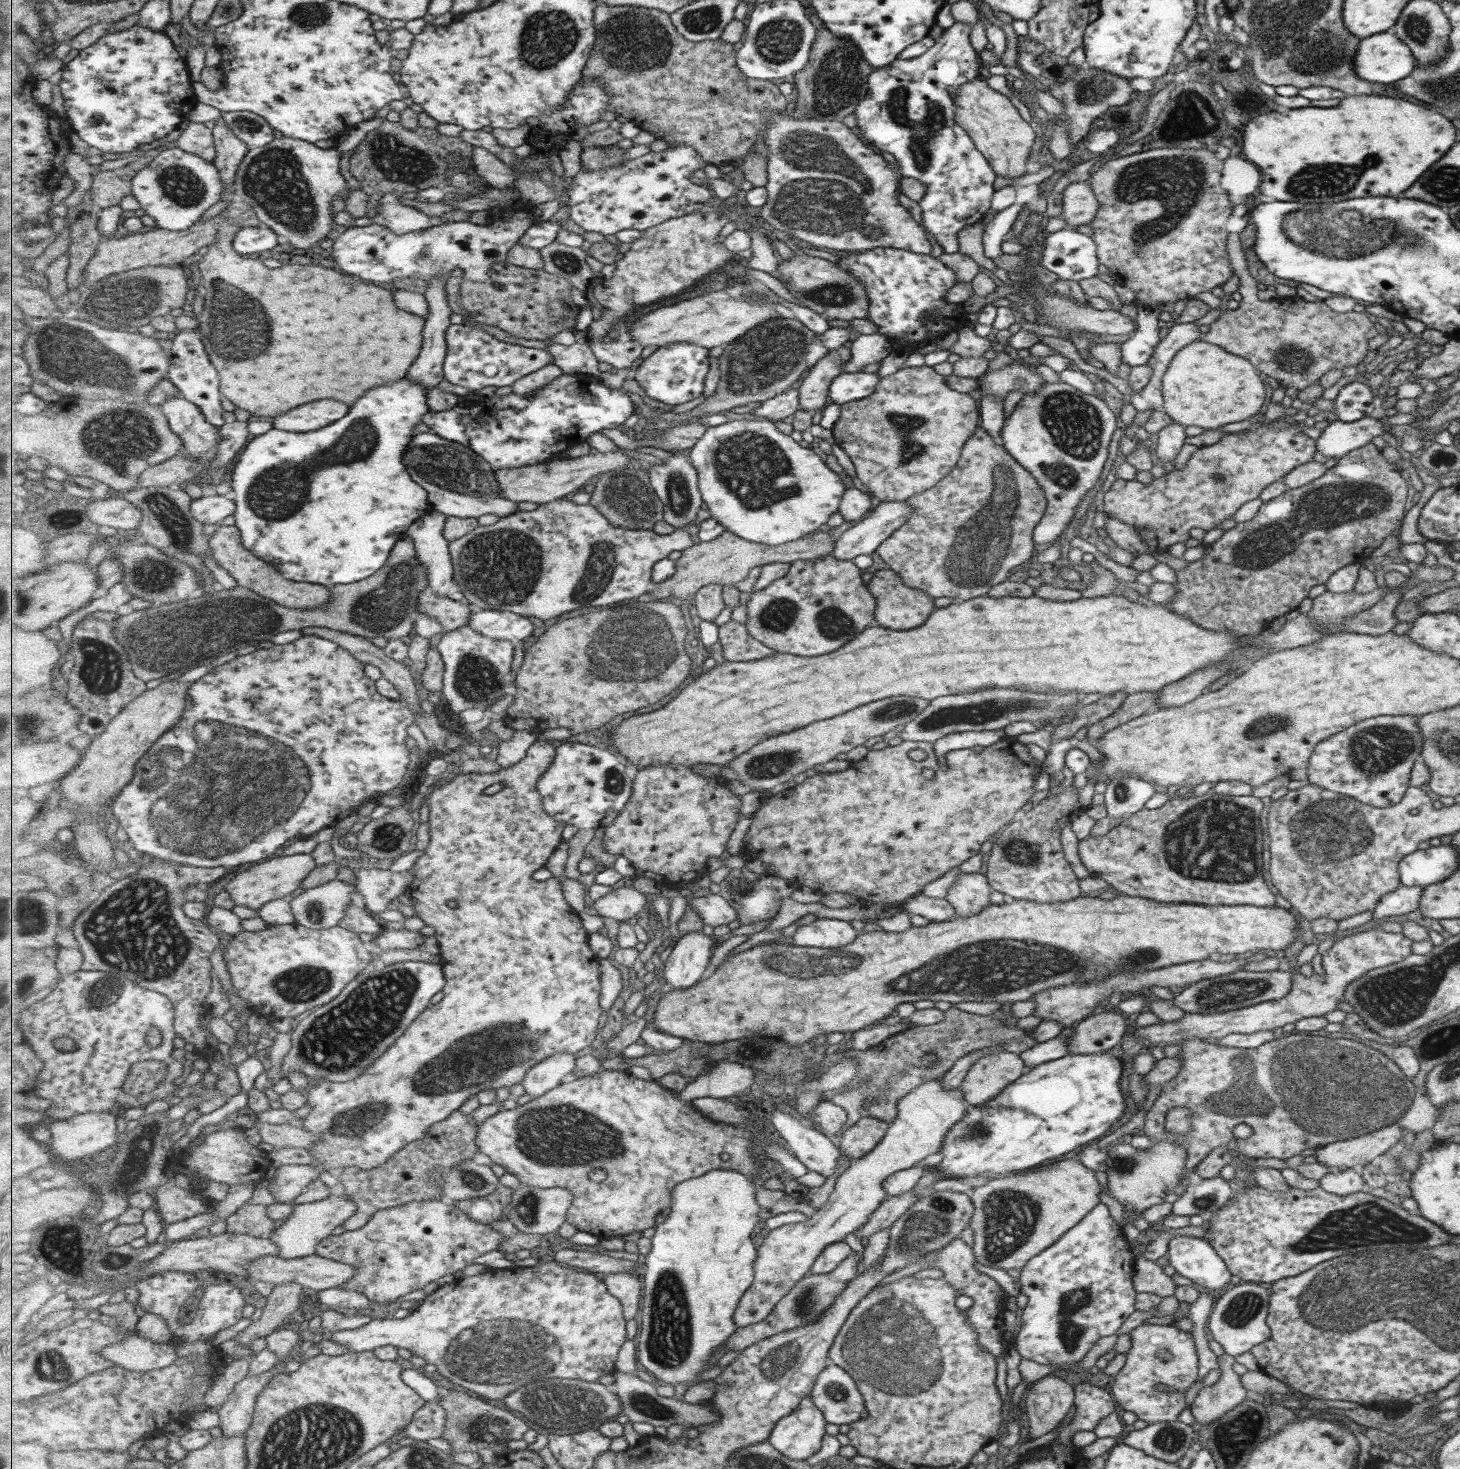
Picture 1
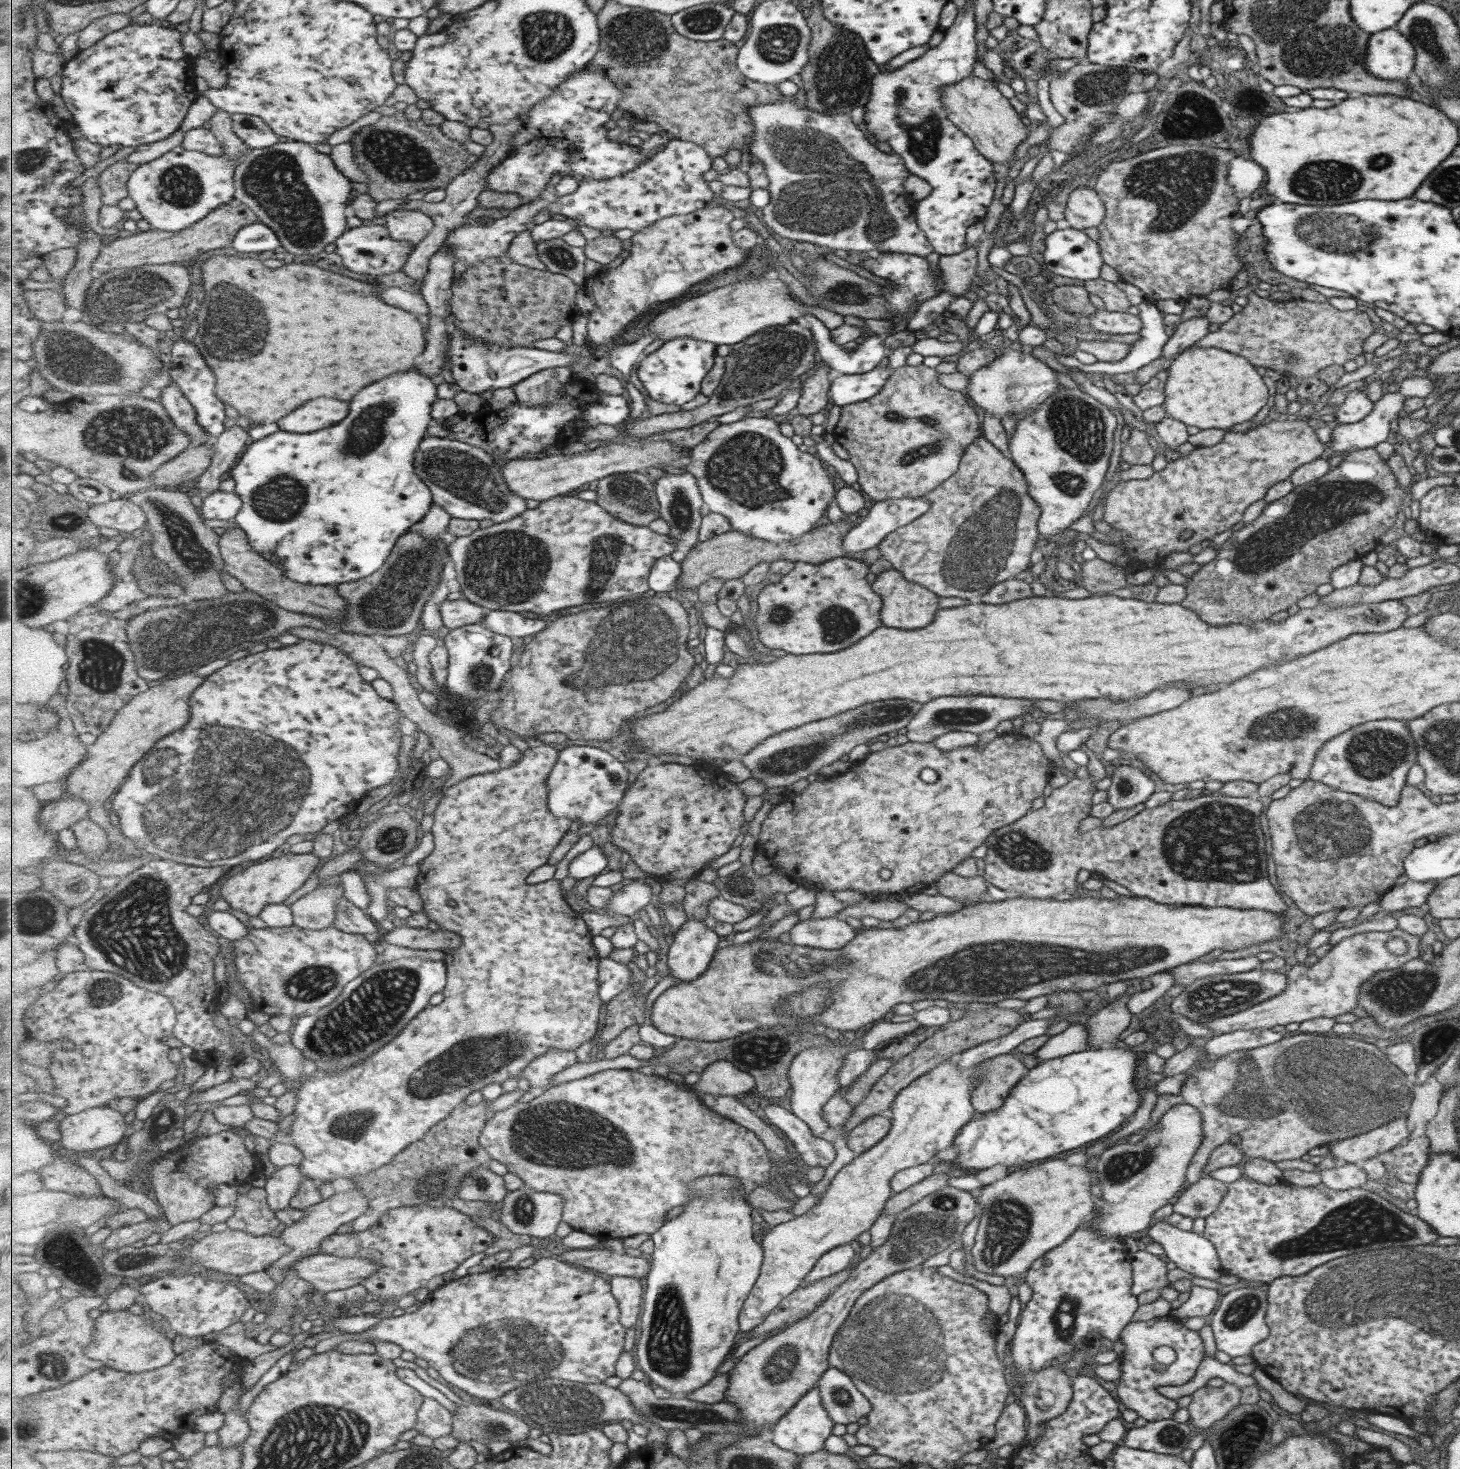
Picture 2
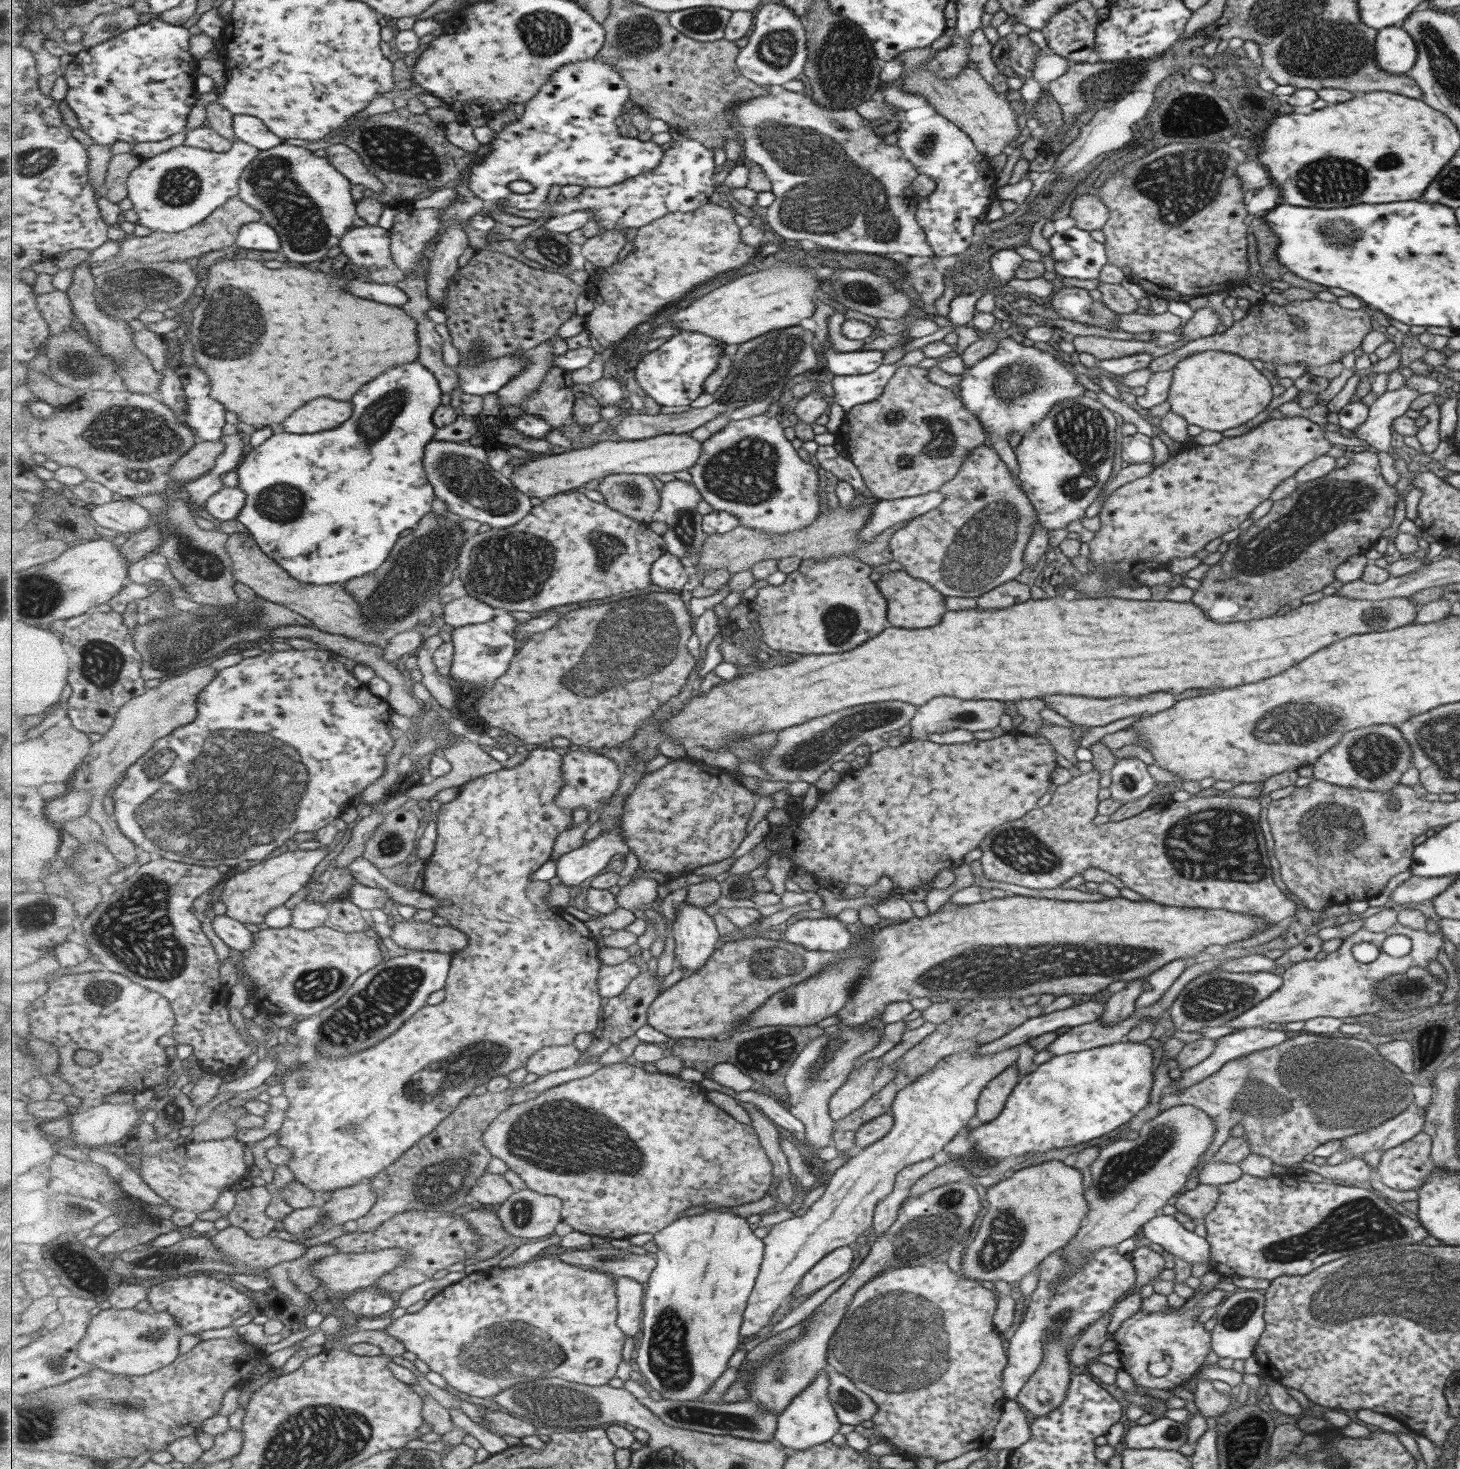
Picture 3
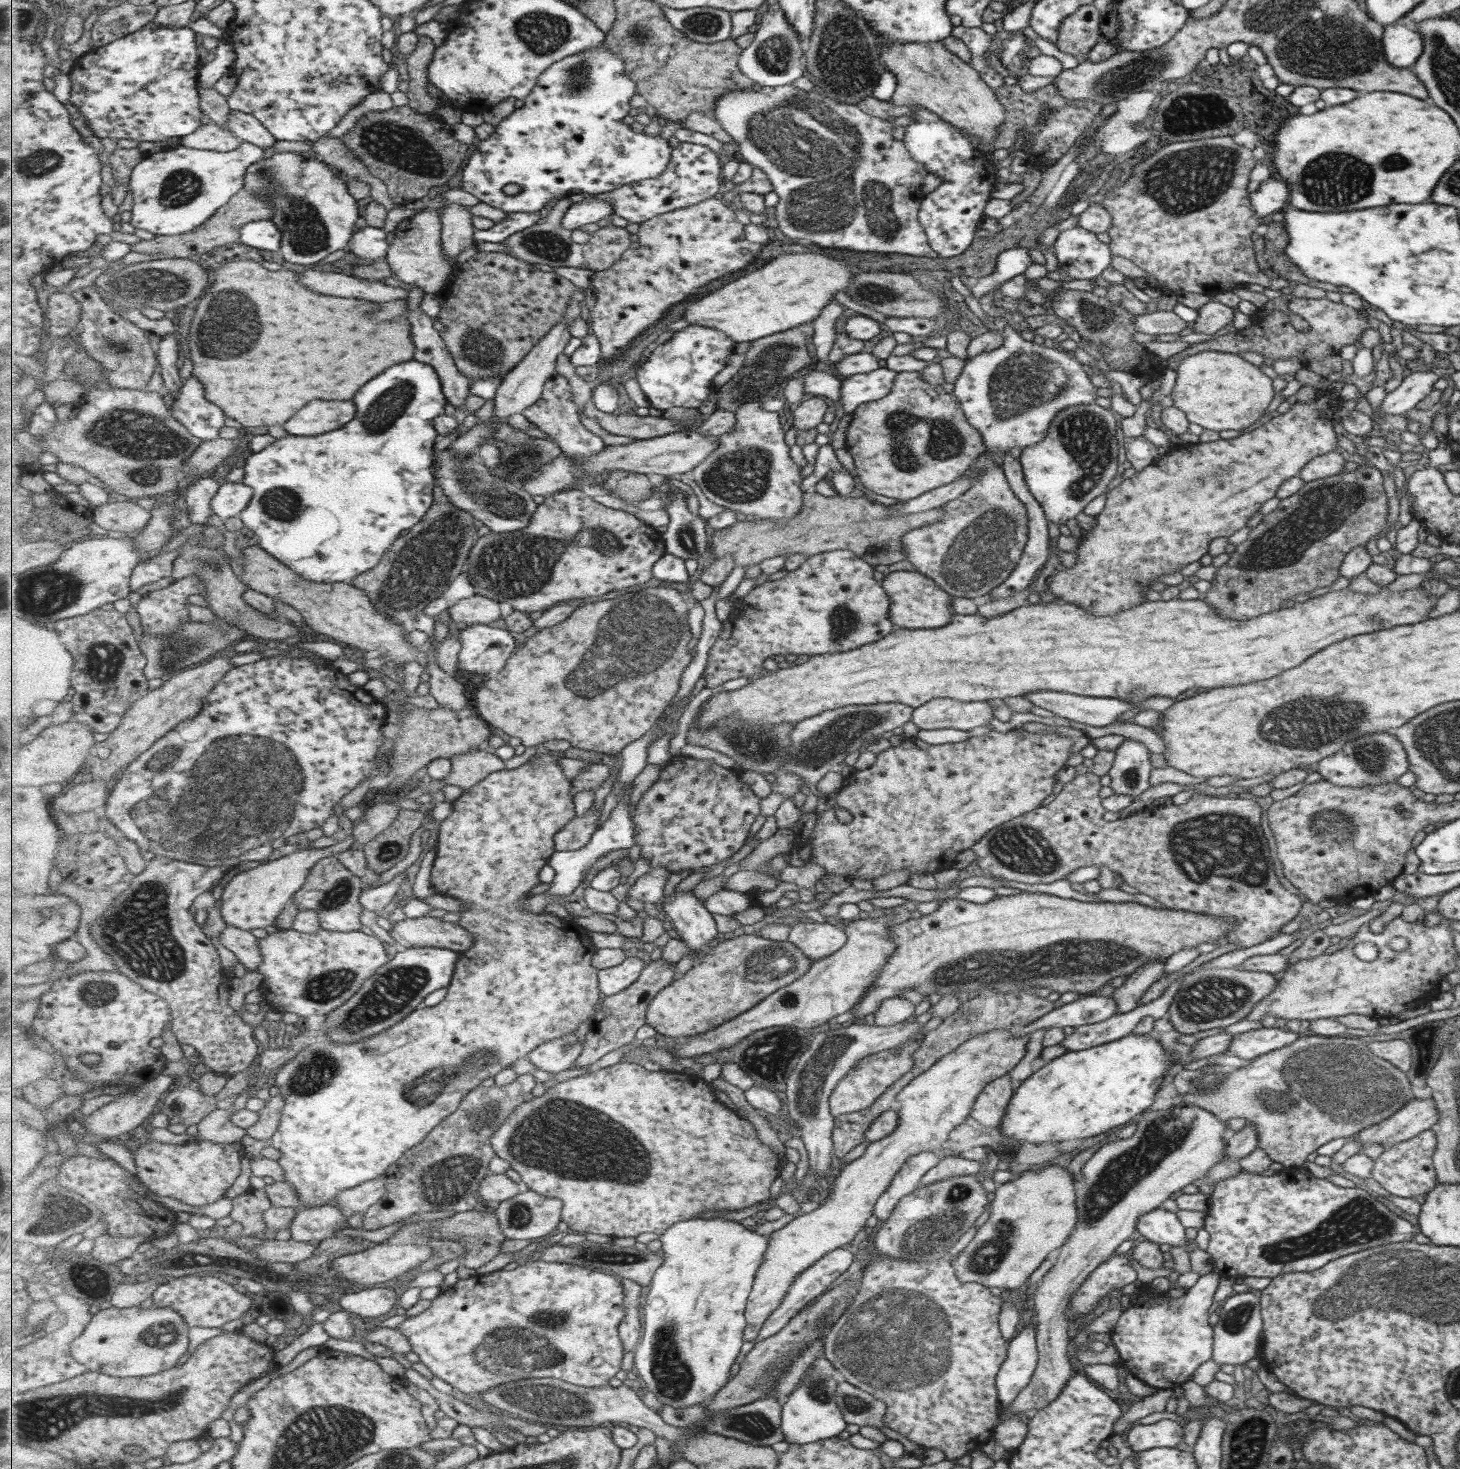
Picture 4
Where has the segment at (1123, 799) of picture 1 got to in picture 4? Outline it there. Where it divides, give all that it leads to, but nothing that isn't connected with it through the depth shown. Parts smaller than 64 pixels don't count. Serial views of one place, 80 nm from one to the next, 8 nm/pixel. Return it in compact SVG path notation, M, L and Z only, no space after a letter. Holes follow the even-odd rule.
M1124 738L1122 743L1113 752L1113 763L1108 771L1111 790L1115 794L1133 797L1145 792L1149 787L1149 771L1153 768L1149 761L1149 755L1147 755L1149 751L1141 743Z

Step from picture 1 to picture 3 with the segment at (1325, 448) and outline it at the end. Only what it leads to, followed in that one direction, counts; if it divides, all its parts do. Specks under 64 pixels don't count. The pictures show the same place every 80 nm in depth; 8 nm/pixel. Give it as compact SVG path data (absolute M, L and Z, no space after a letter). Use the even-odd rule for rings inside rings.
M1404 385L1397 390L1386 390L1368 407L1365 420L1353 430L1343 431L1343 433L1351 434L1357 440L1363 440L1364 444L1371 448L1381 451L1389 450L1391 435L1387 428L1397 417L1404 414L1411 401L1418 395L1417 391Z

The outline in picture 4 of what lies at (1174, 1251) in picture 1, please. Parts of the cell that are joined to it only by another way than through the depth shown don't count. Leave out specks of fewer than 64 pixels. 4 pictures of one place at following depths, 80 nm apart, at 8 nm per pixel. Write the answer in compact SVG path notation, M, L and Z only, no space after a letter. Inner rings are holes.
M1161 1206L1138 1216L1135 1233L1155 1244L1167 1244L1185 1250L1188 1238L1179 1219Z

